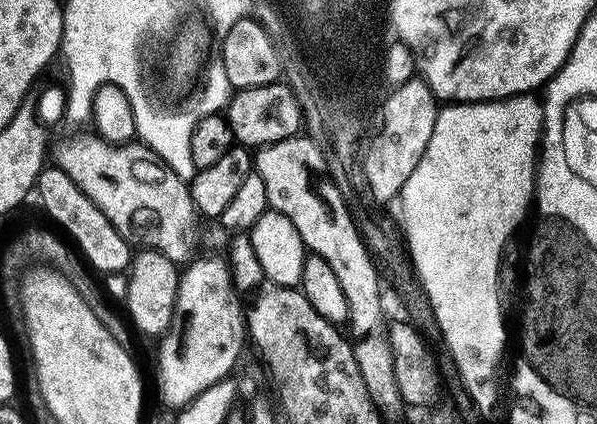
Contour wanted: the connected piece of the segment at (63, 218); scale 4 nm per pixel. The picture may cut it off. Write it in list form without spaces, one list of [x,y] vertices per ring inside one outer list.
[[[47,166],[40,174],[38,196],[40,202],[43,203],[44,210],[64,228],[62,231],[70,237],[74,247],[96,273],[107,272],[108,277],[113,277],[126,273],[130,269],[133,248],[117,232],[109,218],[85,196],[73,179],[69,178],[69,174],[59,167]]]

